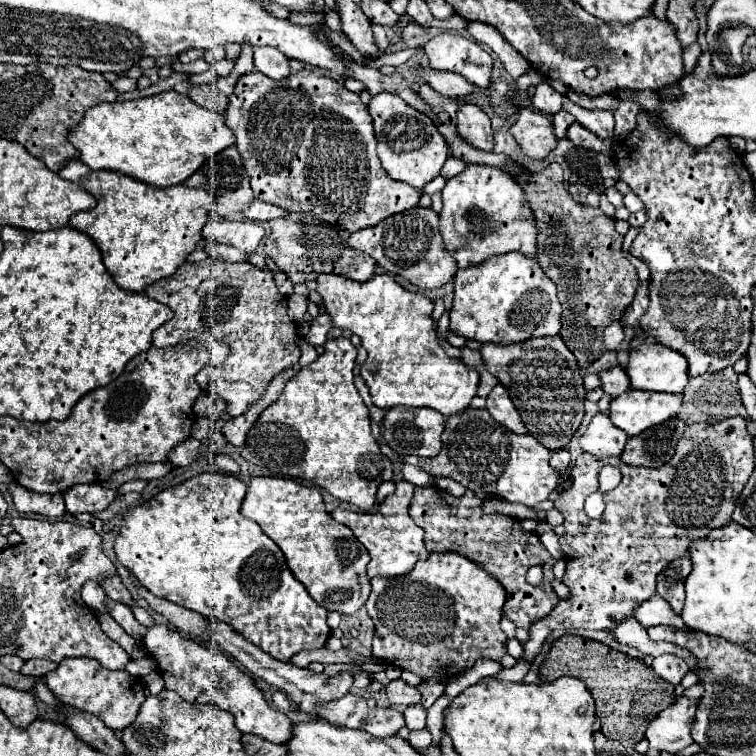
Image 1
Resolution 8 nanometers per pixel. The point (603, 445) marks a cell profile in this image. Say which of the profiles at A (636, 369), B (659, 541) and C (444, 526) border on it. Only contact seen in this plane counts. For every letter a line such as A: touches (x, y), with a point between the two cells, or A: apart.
A: apart
B: touches (600, 456)
C: apart

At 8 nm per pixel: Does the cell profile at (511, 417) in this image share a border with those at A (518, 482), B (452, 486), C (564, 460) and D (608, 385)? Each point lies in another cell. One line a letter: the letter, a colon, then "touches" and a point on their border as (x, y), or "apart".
A: touches (503, 425)
B: apart
C: apart
D: apart

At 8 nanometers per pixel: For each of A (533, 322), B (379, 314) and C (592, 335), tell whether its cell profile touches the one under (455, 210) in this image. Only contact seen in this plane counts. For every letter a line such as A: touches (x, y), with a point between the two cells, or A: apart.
A: touches (494, 256)
B: apart
C: touches (523, 195)

